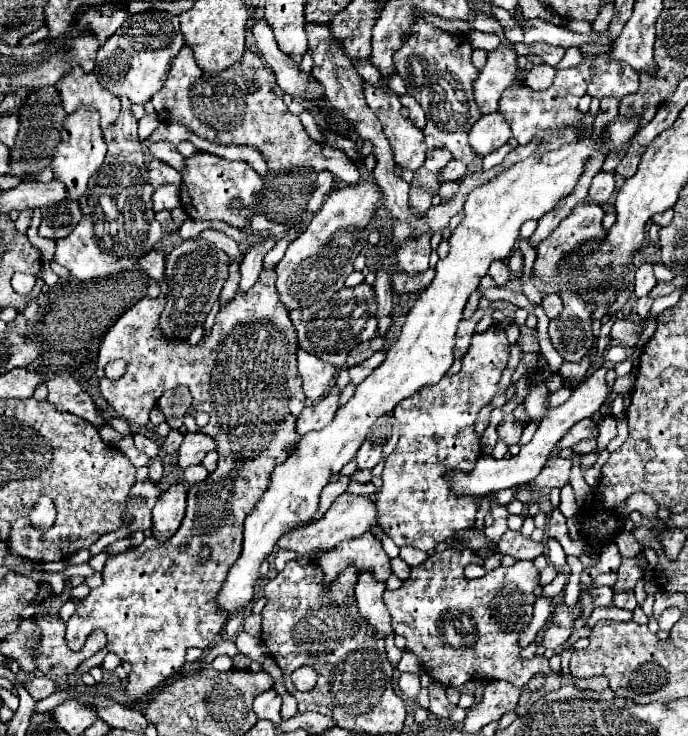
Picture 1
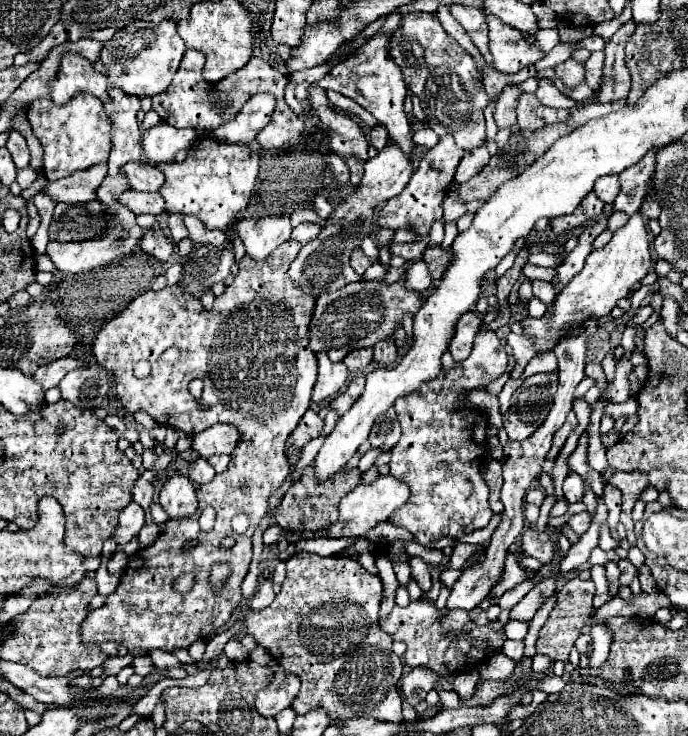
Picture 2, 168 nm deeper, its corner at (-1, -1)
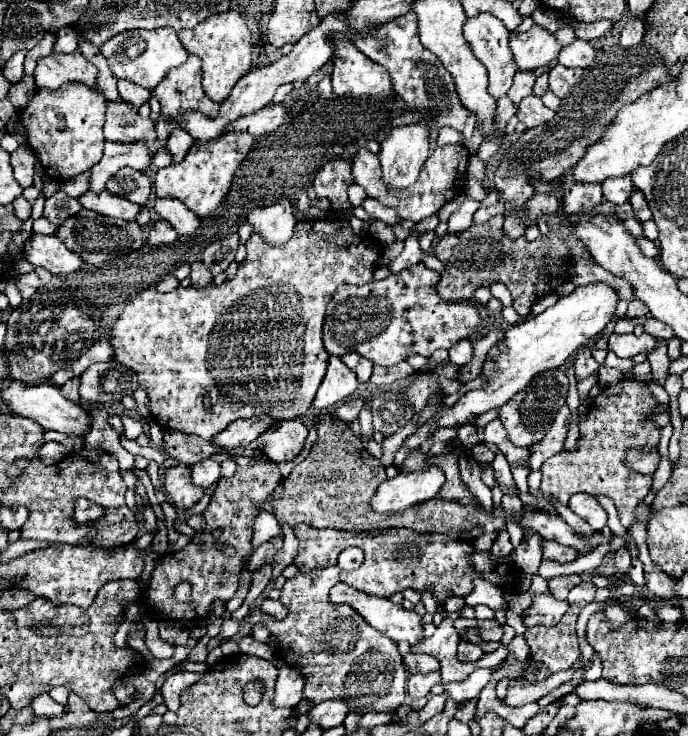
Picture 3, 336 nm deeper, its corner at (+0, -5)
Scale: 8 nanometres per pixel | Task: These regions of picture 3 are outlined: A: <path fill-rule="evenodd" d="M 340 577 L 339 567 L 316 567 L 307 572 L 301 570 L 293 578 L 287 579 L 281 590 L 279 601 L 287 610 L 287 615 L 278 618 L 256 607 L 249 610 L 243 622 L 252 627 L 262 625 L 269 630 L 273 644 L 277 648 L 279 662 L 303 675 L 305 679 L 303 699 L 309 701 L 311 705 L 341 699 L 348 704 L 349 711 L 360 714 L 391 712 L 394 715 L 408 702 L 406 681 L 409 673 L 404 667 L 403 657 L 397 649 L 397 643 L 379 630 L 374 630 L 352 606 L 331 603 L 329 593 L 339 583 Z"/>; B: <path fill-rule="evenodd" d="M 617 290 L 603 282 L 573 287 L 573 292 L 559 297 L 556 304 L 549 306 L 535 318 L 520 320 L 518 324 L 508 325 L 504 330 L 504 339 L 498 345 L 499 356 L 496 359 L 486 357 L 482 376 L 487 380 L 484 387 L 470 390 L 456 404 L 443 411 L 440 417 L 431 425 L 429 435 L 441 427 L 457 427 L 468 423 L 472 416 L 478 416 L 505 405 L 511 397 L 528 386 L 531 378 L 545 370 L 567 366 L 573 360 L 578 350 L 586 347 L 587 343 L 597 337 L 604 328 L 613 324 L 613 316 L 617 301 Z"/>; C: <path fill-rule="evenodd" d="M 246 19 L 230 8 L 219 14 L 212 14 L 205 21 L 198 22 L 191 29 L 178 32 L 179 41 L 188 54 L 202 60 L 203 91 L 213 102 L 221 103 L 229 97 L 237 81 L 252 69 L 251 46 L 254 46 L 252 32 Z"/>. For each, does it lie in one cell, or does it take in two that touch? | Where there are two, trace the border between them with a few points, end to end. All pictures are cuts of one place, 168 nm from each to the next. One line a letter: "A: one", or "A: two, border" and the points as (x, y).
A: one
B: one
C: one

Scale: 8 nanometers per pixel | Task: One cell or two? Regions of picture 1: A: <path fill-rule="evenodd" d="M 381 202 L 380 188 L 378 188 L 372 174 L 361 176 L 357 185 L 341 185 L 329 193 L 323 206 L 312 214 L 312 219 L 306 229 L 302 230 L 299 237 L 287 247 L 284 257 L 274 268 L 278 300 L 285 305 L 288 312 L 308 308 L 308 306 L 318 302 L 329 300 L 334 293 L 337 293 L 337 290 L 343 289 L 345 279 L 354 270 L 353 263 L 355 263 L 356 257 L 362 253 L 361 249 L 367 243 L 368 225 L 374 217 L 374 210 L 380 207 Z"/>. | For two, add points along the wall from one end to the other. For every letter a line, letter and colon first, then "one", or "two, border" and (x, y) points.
A: one

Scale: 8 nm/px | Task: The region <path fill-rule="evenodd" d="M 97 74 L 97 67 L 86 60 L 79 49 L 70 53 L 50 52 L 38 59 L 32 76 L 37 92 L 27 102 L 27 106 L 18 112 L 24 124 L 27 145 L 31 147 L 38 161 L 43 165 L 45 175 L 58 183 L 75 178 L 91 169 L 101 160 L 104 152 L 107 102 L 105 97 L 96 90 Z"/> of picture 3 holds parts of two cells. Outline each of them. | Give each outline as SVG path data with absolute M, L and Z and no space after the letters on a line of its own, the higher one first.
M77 49L70 53L50 52L40 57L32 77L37 89L54 90L73 82L96 89L97 74L97 67Z
M68 83L54 90L37 89L18 115L24 124L27 145L36 154L49 179L58 183L70 180L101 160L106 142L106 110L105 97L82 83Z

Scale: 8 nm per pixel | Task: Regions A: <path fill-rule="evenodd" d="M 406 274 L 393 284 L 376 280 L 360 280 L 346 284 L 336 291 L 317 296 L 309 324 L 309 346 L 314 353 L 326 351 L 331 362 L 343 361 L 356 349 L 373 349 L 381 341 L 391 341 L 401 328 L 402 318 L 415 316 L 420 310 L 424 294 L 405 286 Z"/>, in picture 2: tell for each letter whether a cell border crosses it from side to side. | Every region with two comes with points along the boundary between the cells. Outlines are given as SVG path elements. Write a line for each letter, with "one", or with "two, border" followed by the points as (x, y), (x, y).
A: one

